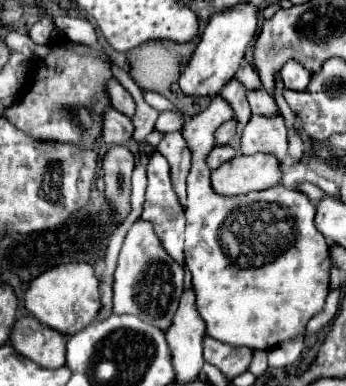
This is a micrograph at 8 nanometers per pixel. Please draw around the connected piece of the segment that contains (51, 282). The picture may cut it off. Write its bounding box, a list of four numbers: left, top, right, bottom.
[25,263,101,333]

